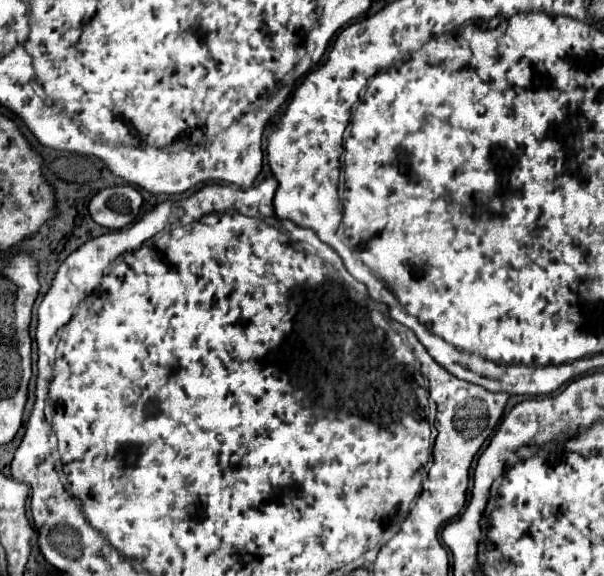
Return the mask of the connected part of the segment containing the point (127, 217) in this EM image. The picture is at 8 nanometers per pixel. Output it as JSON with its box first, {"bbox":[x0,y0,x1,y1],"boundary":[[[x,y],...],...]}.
{"bbox":[89,186,143,230],"boundary":[[[113,186],[97,192],[89,202],[91,218],[109,228],[121,230],[131,226],[141,212],[143,196],[133,186]]]}

